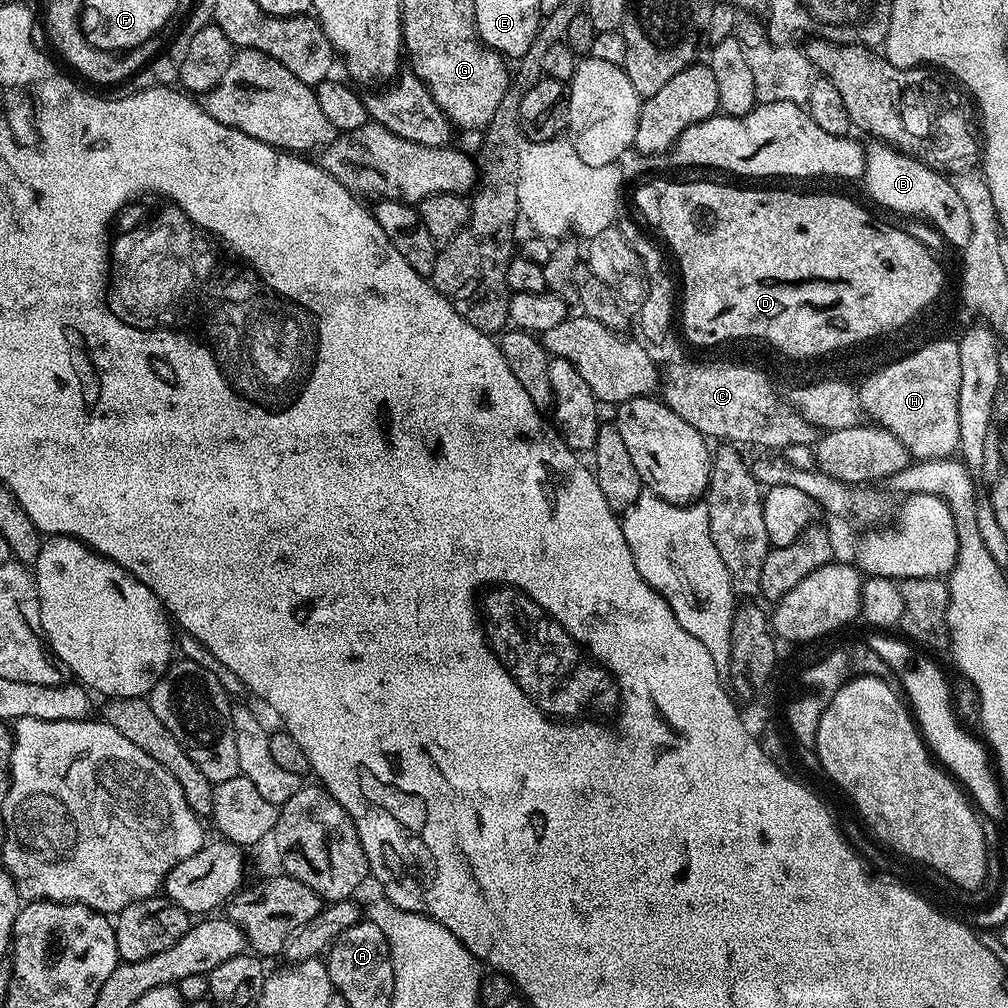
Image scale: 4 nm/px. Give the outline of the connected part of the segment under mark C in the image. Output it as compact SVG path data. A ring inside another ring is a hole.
M672 362L668 364L670 371L668 374L668 396L664 401L668 407L674 410L674 414L678 414L678 418L686 418L686 422L690 422L690 426L694 426L694 430L698 430L705 438L711 438L716 442L731 442L736 446L745 446L744 444L757 444L760 448L777 448L777 450L783 450L790 446L792 443L804 443L808 445L815 445L816 441L820 439L822 432L821 429L804 424L802 420L794 412L789 411L788 407L784 404L780 404L779 400L776 400L776 396L772 395L772 390L765 384L764 377L759 376L754 371L749 371L746 368L732 368L732 367L685 367L680 366L678 363Z

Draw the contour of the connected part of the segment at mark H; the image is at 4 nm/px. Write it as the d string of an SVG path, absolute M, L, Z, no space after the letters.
M955 339L934 341L910 358L903 358L880 369L880 375L868 381L864 396L871 405L875 423L890 430L917 461L943 460L959 449L958 398L962 371L959 365L959 346Z

